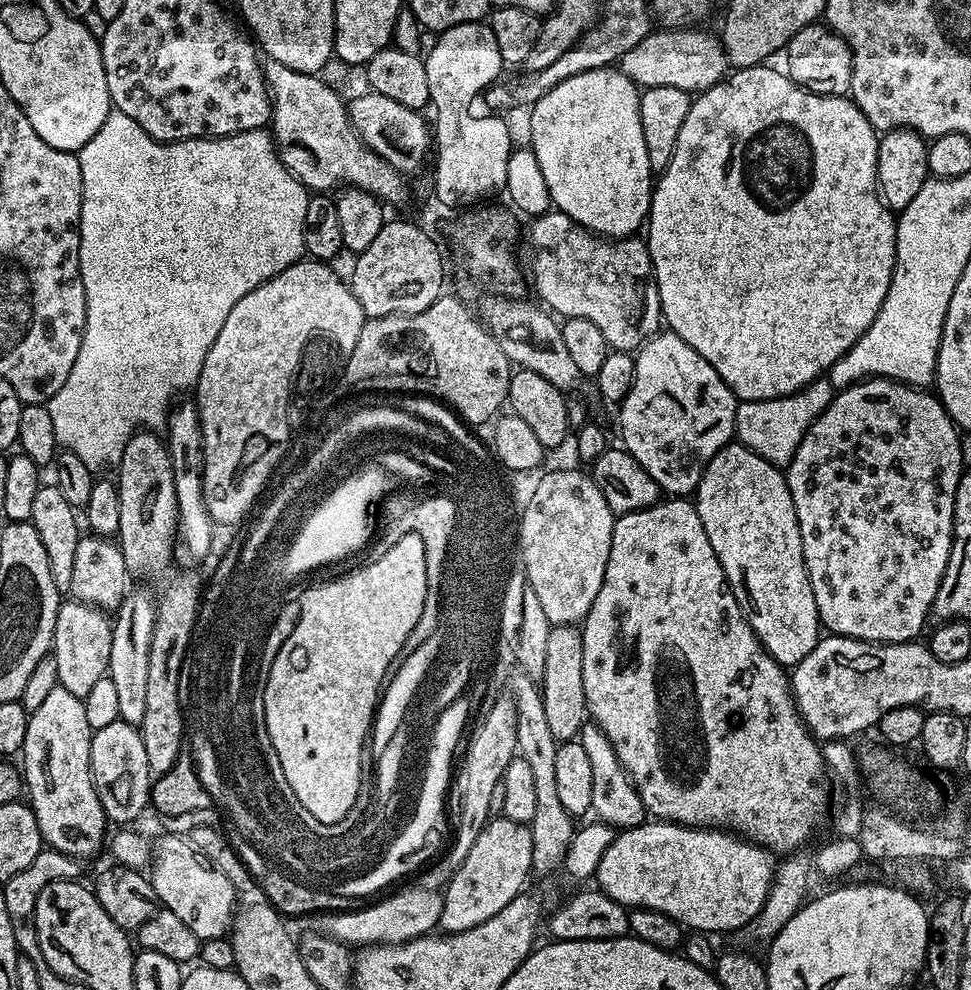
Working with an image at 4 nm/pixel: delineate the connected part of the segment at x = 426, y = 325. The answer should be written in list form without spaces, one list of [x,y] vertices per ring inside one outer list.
[[[449,294],[440,295],[429,308],[422,310],[417,316],[377,316],[375,318],[365,319],[364,325],[362,326],[362,334],[358,334],[360,347],[354,346],[354,350],[347,353],[346,356],[347,359],[352,361],[352,364],[349,364],[345,359],[342,366],[348,368],[348,378],[350,382],[357,384],[377,384],[372,390],[373,393],[384,394],[385,392],[396,392],[395,394],[432,396],[436,400],[441,400],[443,404],[447,404],[461,420],[467,422],[469,425],[477,426],[476,424],[486,423],[492,415],[495,417],[497,413],[501,411],[501,409],[499,410],[500,407],[505,407],[508,398],[508,387],[512,381],[514,365],[511,360],[506,358],[502,346],[498,346],[498,342],[492,337],[492,333],[488,331],[487,327],[485,327],[479,319],[476,321],[475,318],[472,317],[471,310],[468,309],[458,297],[448,295]]]

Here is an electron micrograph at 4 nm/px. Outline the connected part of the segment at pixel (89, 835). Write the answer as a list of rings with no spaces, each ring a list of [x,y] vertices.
[[[56,687],[54,690],[50,690],[50,695],[46,697],[46,702],[42,702],[42,706],[38,706],[38,710],[34,710],[30,713],[28,718],[28,725],[26,726],[26,742],[22,749],[22,757],[24,756],[24,764],[22,763],[22,775],[24,778],[24,787],[26,789],[27,799],[30,801],[30,807],[32,813],[36,815],[36,821],[38,822],[38,830],[40,831],[41,841],[49,848],[57,848],[62,854],[67,856],[75,856],[77,860],[84,862],[87,861],[87,856],[92,856],[100,847],[105,847],[106,844],[106,832],[104,836],[104,827],[109,827],[110,821],[107,816],[104,815],[102,810],[102,802],[98,798],[96,793],[96,787],[94,786],[94,778],[92,777],[92,771],[90,770],[90,746],[92,745],[92,733],[93,729],[90,726],[90,722],[86,722],[86,706],[83,699],[74,694],[70,694],[70,690],[65,688]]]

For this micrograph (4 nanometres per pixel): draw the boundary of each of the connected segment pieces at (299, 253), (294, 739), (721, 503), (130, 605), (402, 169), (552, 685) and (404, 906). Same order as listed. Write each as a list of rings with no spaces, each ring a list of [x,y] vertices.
[[[114,110],[108,115],[106,122],[102,122],[102,130],[98,130],[98,134],[94,134],[94,138],[90,138],[90,142],[86,142],[86,146],[80,149],[78,155],[80,158],[80,169],[82,170],[80,277],[82,278],[82,286],[86,294],[86,326],[82,334],[82,346],[78,346],[78,358],[74,358],[74,367],[70,370],[70,378],[66,378],[66,382],[62,382],[62,390],[58,390],[58,394],[54,394],[54,398],[50,398],[46,406],[50,410],[50,418],[54,425],[54,438],[57,445],[61,449],[78,454],[78,458],[82,458],[82,462],[86,462],[86,466],[92,473],[100,474],[103,473],[100,472],[103,468],[115,469],[119,465],[122,458],[122,450],[126,450],[126,442],[133,434],[141,430],[160,430],[167,425],[170,405],[179,397],[176,395],[179,392],[186,391],[187,388],[188,391],[195,389],[202,370],[202,362],[206,362],[206,354],[210,354],[210,346],[214,346],[214,338],[218,338],[218,334],[222,331],[222,326],[226,323],[226,317],[229,316],[230,310],[234,310],[234,306],[238,306],[238,302],[242,302],[242,298],[246,298],[246,294],[250,294],[250,290],[254,290],[258,286],[262,286],[262,282],[282,274],[282,270],[286,270],[292,264],[297,264],[305,255],[304,243],[302,242],[302,226],[306,222],[306,206],[308,205],[310,192],[309,189],[304,187],[304,183],[280,161],[280,155],[276,152],[276,142],[264,128],[251,129],[249,132],[236,132],[232,136],[214,136],[211,138],[199,136],[196,140],[165,142],[156,140],[150,134],[146,134],[146,130],[142,130],[142,126],[138,126],[138,122],[134,122],[134,118]]]
[[[405,531],[405,536],[400,536],[373,564],[364,564],[337,580],[328,580],[325,584],[316,584],[313,588],[303,589],[299,597],[300,617],[296,619],[296,625],[291,634],[282,643],[281,649],[270,666],[270,674],[266,682],[265,690],[265,720],[266,730],[269,731],[270,742],[277,751],[278,759],[282,764],[282,771],[290,782],[291,789],[298,798],[304,800],[304,804],[314,814],[318,821],[332,824],[338,818],[351,813],[356,799],[360,796],[360,759],[366,756],[366,741],[369,739],[373,717],[377,712],[377,703],[381,697],[379,682],[382,674],[387,672],[387,667],[394,661],[396,655],[400,654],[403,643],[410,637],[414,626],[418,625],[418,618],[421,617],[423,606],[427,596],[427,574],[426,554],[423,548],[423,539],[419,532]]]
[[[731,442],[718,450],[705,465],[694,491],[694,503],[698,518],[702,518],[702,526],[706,526],[706,538],[710,538],[710,546],[714,546],[718,562],[722,562],[722,570],[732,587],[734,598],[740,603],[748,625],[756,631],[760,645],[779,664],[800,664],[822,638],[822,625],[802,554],[802,534],[798,514],[794,514],[794,498],[790,498],[787,475],[744,444]]]
[[[133,587],[115,609],[106,679],[114,682],[120,719],[137,726],[146,718],[146,689],[150,671],[150,642],[156,621],[156,596],[148,588]]]
[[[370,91],[360,98],[354,98],[348,104],[348,116],[352,119],[354,130],[362,138],[374,154],[386,158],[390,166],[401,174],[416,172],[424,164],[424,159],[429,159],[430,149],[433,147],[433,129],[429,121],[424,121],[417,109],[402,106],[394,102],[394,98],[386,98],[386,94]]]
[[[553,626],[546,642],[546,670],[542,681],[546,722],[557,742],[575,740],[589,719],[582,678],[582,634],[576,626]]]
[[[430,886],[423,887],[406,888],[360,911],[354,908],[323,915],[319,929],[327,936],[360,948],[373,944],[404,944],[415,937],[429,935],[439,927],[444,898],[441,891]]]

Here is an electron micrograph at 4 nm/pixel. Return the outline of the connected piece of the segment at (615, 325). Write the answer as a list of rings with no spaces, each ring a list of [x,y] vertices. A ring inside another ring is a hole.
[[[549,210],[545,212],[544,215],[535,217],[529,224],[532,224],[528,228],[528,244],[532,247],[532,280],[530,276],[530,284],[531,287],[532,284],[536,287],[537,294],[541,296],[539,299],[543,301],[557,317],[567,318],[573,316],[574,318],[586,318],[590,322],[594,322],[594,326],[598,326],[598,330],[602,330],[602,338],[606,338],[609,349],[617,352],[635,353],[637,349],[643,346],[645,340],[661,331],[662,317],[660,314],[660,299],[658,298],[656,275],[652,272],[652,259],[648,253],[647,243],[645,243],[643,239],[598,236],[594,232],[589,232],[588,229],[584,228],[581,224],[574,223],[565,212],[557,212],[555,210]]]

